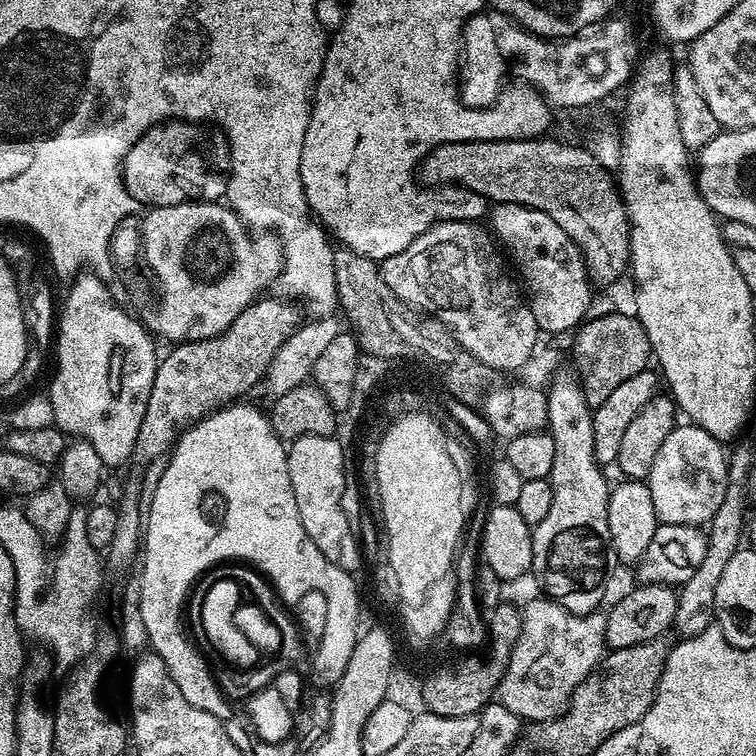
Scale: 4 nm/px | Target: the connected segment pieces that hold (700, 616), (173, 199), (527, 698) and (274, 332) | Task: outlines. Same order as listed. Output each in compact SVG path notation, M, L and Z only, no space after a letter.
M737 443L736 449L727 453L728 457L728 489L722 498L722 506L712 515L706 528L708 545L706 546L706 558L702 558L702 566L694 570L690 582L679 585L678 603L676 605L675 631L680 631L681 637L687 638L702 634L702 630L709 628L716 619L714 610L714 590L718 590L718 578L722 578L722 570L726 562L730 562L736 549L741 547L742 537L746 532L746 515L744 516L744 500L746 501L746 485L748 472L754 467L752 460L752 448L748 444Z
M166 120L162 124L155 124L150 130L146 130L146 134L142 134L142 138L138 138L138 142L134 142L134 146L130 146L130 150L124 155L124 189L144 206L174 206L186 204L189 200L219 201L228 190L231 149L228 136L211 122Z
M539 598L523 605L522 630L518 634L518 642L510 654L506 674L500 679L498 702L510 710L510 714L520 717L524 722L541 720L557 720L568 710L574 690L593 672L600 667L600 661L606 655L606 615L597 610L579 616L566 610L555 600Z
M257 298L253 304L246 306L246 310L242 310L238 314L238 318L234 318L234 322L222 334L205 340L189 338L169 347L172 349L165 356L163 353L162 359L156 366L154 386L150 386L150 402L146 402L146 414L142 418L142 426L138 430L138 442L134 453L137 461L140 459L141 462L149 462L159 456L169 455L176 437L182 430L187 429L189 425L208 415L209 412L247 397L244 395L255 384L257 387L261 383L264 371L270 366L274 354L278 354L282 344L290 338L290 334L294 334L294 330L299 328L302 323L301 309L293 301L287 298L264 299Z

